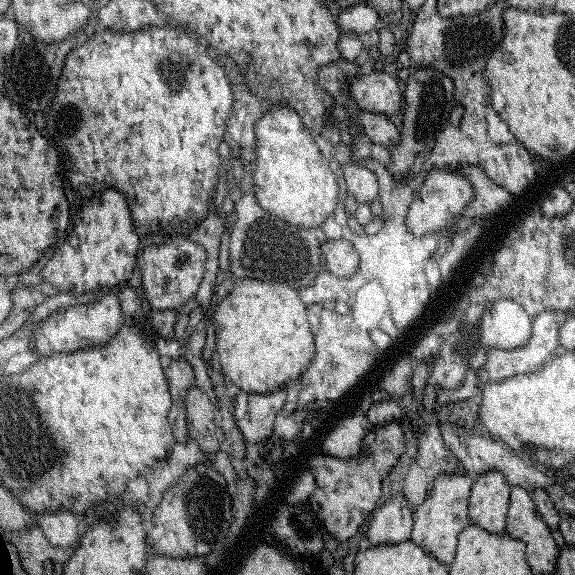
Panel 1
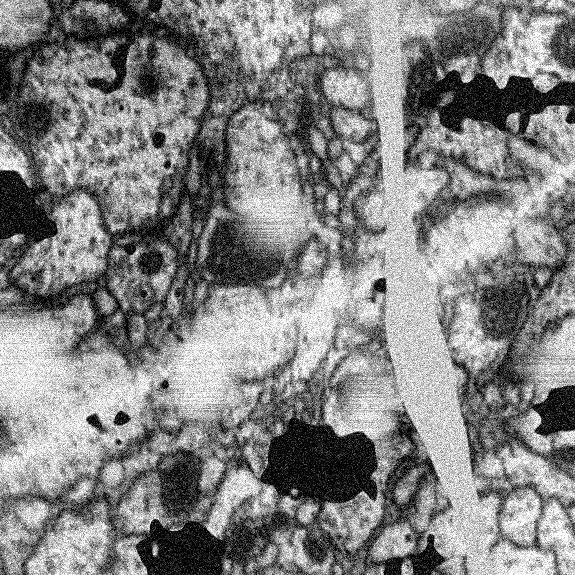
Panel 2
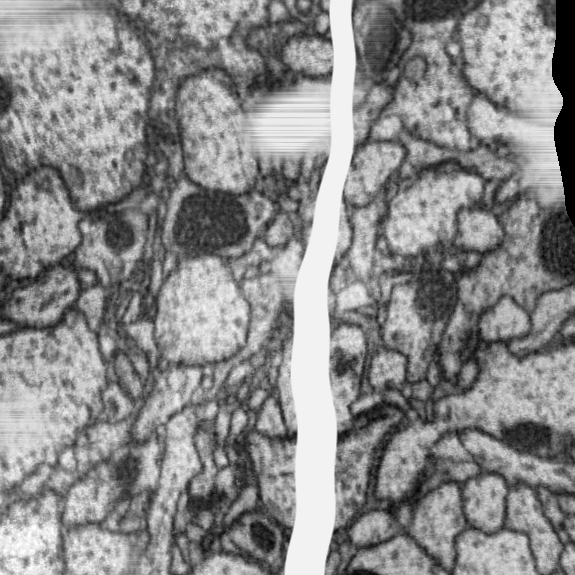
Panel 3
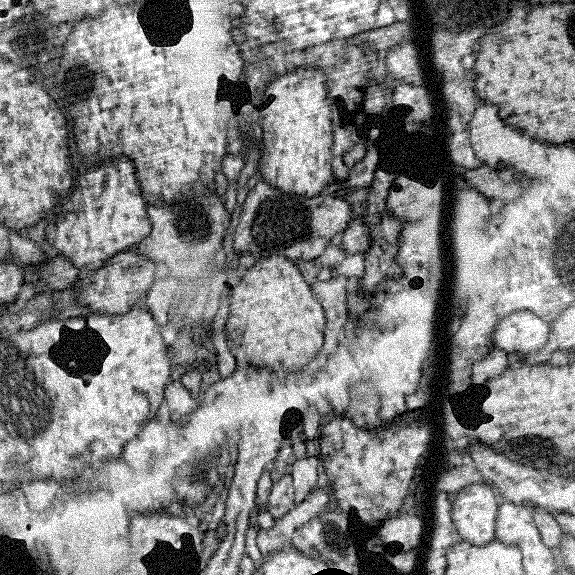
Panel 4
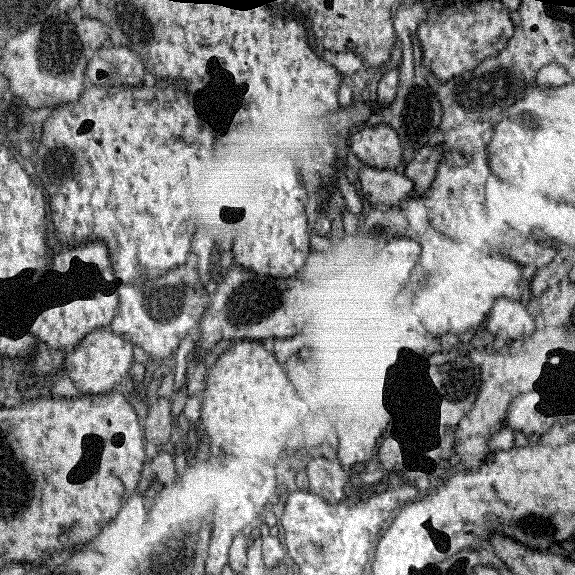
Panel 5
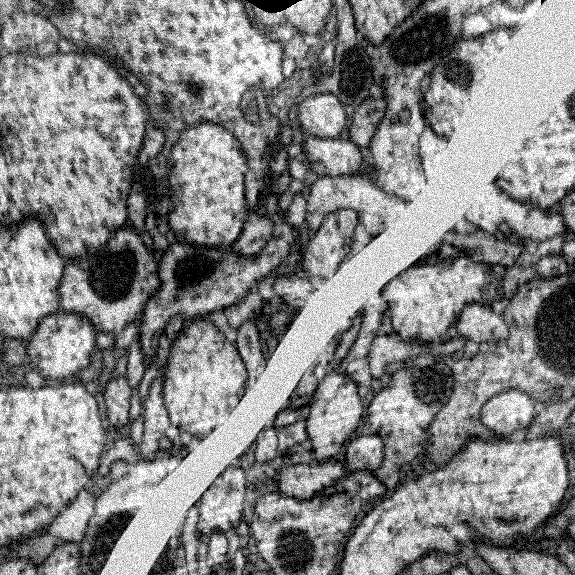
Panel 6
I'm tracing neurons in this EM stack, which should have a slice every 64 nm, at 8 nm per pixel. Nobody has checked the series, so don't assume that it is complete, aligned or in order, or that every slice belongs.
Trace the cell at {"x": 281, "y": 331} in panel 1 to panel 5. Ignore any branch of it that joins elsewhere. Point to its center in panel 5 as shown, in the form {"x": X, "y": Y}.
{"x": 249, "y": 399}

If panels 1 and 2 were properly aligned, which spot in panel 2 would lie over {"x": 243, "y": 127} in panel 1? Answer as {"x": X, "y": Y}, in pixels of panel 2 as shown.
{"x": 218, "y": 126}

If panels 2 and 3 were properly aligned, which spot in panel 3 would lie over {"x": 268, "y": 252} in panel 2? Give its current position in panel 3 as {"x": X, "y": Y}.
{"x": 232, "y": 220}

